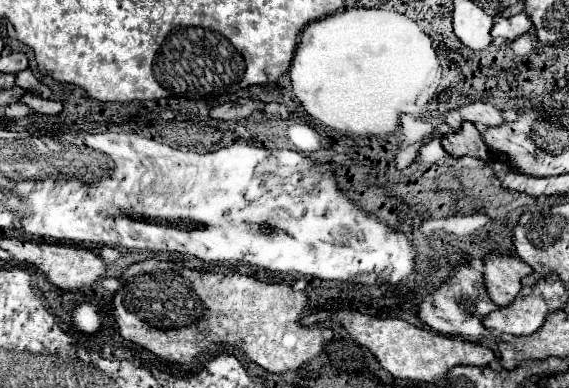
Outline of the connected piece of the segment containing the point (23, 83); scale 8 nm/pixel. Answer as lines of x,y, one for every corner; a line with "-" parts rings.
24,69
22,73
16,75
16,85
22,87
24,91
34,93
34,95
42,95
42,87
44,87
44,85
34,77
34,73
32,73
30,69

